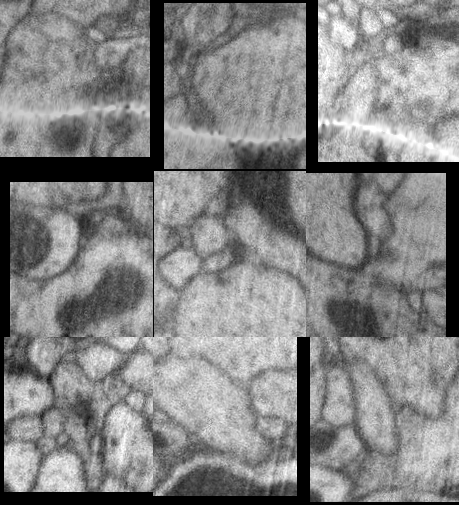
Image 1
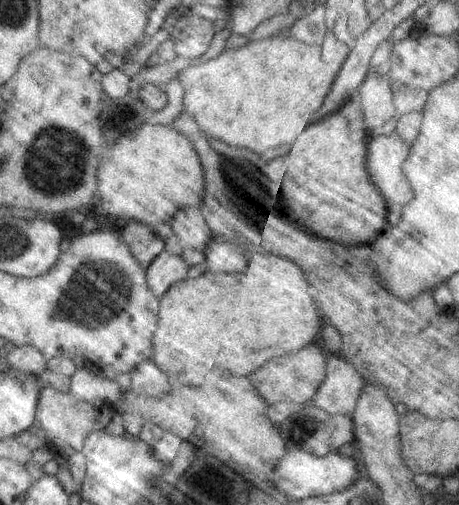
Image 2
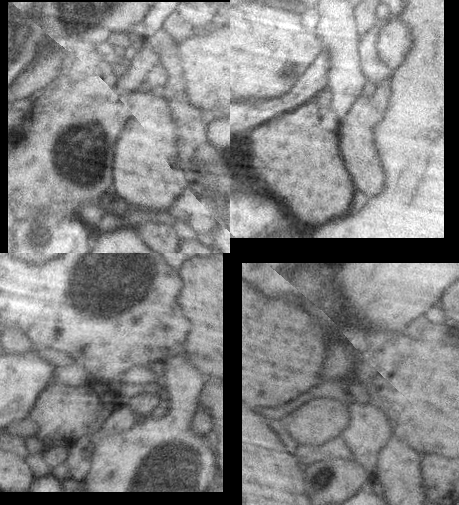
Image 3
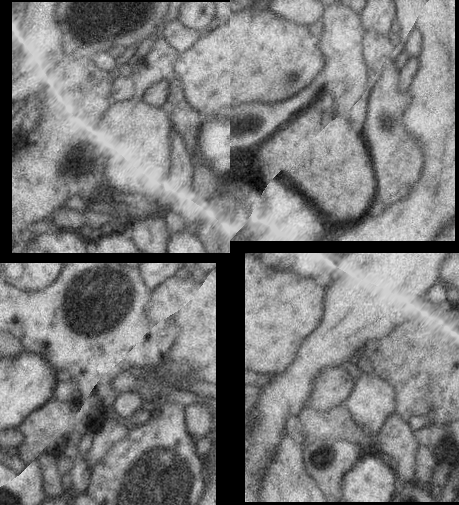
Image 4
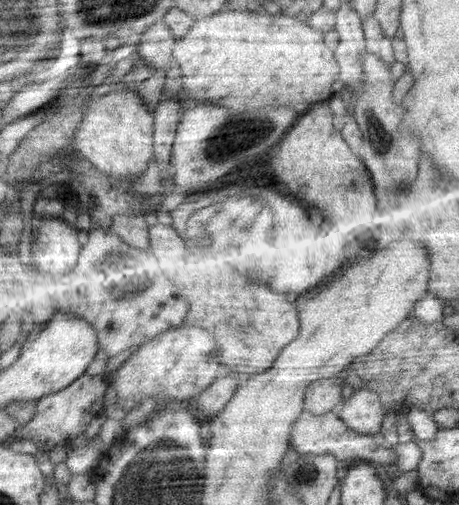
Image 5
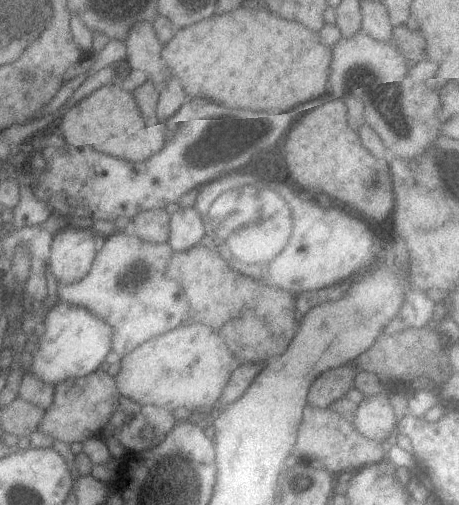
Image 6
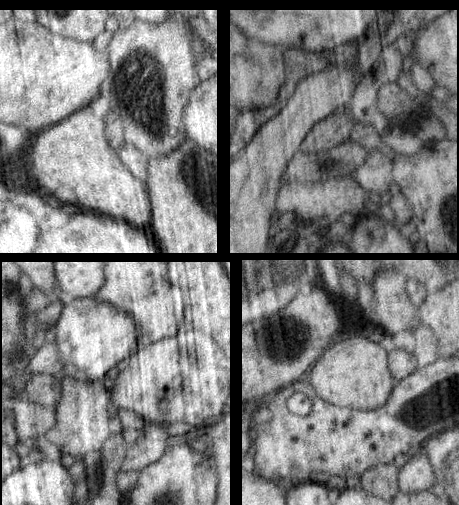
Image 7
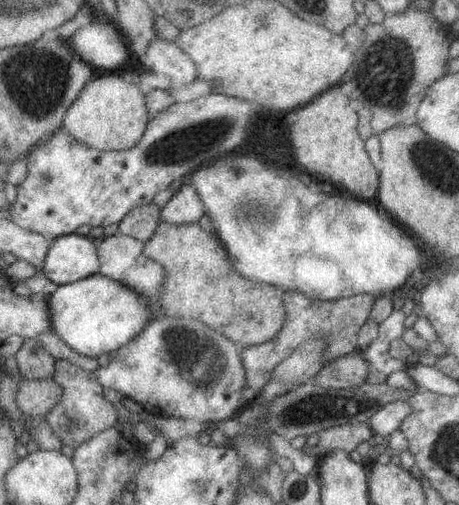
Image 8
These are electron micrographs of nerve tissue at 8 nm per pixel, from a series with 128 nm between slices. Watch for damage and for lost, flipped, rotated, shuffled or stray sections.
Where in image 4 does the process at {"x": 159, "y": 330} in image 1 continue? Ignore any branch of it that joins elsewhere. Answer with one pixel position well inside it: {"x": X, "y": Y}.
{"x": 150, "y": 483}

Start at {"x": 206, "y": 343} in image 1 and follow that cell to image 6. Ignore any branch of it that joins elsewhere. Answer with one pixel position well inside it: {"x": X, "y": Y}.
{"x": 260, "y": 319}

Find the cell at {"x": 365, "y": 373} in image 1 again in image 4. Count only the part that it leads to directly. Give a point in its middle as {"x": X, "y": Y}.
{"x": 395, "y": 438}

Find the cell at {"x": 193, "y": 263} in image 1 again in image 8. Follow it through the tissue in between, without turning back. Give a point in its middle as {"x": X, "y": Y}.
{"x": 185, "y": 207}

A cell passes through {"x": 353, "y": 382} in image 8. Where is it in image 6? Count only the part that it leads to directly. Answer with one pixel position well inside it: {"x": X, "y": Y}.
{"x": 333, "y": 384}

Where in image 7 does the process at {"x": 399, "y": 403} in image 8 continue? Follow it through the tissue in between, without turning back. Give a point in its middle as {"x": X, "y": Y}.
{"x": 374, "y": 175}

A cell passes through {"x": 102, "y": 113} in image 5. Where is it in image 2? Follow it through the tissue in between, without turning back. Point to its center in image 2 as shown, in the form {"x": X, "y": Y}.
{"x": 154, "y": 172}

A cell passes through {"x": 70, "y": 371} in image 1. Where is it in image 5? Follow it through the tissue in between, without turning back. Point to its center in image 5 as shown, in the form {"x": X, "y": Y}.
{"x": 63, "y": 417}

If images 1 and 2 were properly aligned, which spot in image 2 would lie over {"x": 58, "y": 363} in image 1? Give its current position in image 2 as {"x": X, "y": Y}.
{"x": 40, "y": 381}

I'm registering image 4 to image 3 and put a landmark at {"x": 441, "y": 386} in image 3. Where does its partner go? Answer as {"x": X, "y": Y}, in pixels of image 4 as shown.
{"x": 458, "y": 369}

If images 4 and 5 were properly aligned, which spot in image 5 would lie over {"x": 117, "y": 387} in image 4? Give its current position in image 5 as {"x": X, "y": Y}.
{"x": 125, "y": 375}

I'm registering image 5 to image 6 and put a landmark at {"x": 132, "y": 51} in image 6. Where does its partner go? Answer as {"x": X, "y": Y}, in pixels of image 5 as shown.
{"x": 140, "y": 44}

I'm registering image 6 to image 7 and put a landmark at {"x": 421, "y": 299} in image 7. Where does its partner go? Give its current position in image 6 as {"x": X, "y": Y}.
{"x": 167, "y": 37}

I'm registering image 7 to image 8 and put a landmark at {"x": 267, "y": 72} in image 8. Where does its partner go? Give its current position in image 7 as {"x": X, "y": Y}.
{"x": 25, "y": 90}

